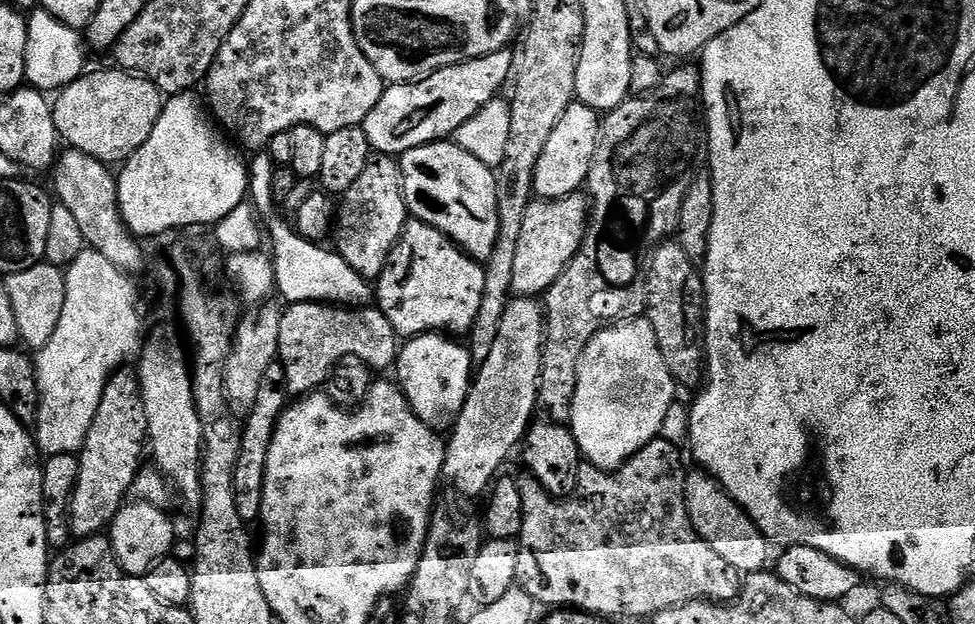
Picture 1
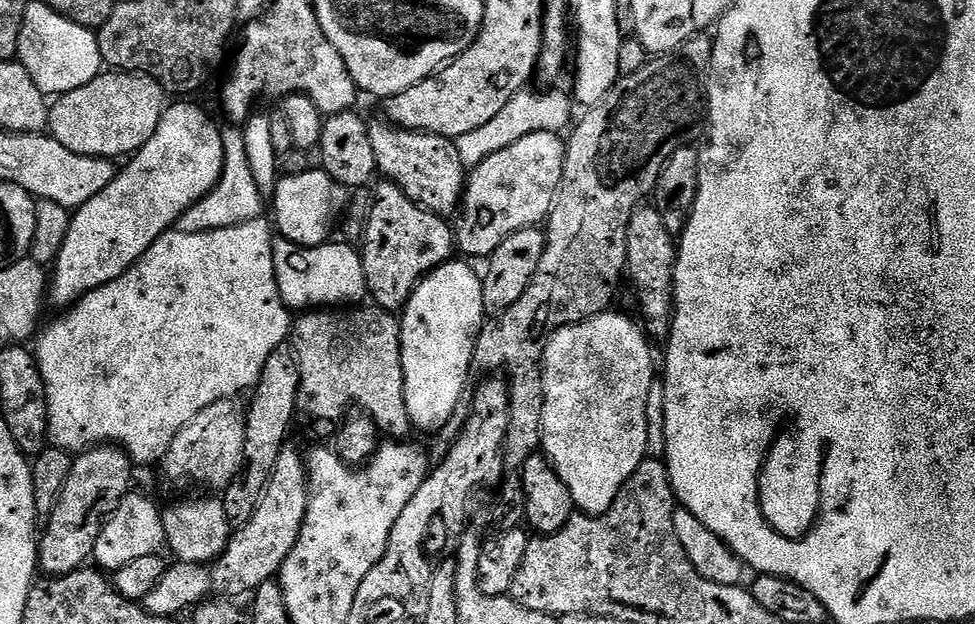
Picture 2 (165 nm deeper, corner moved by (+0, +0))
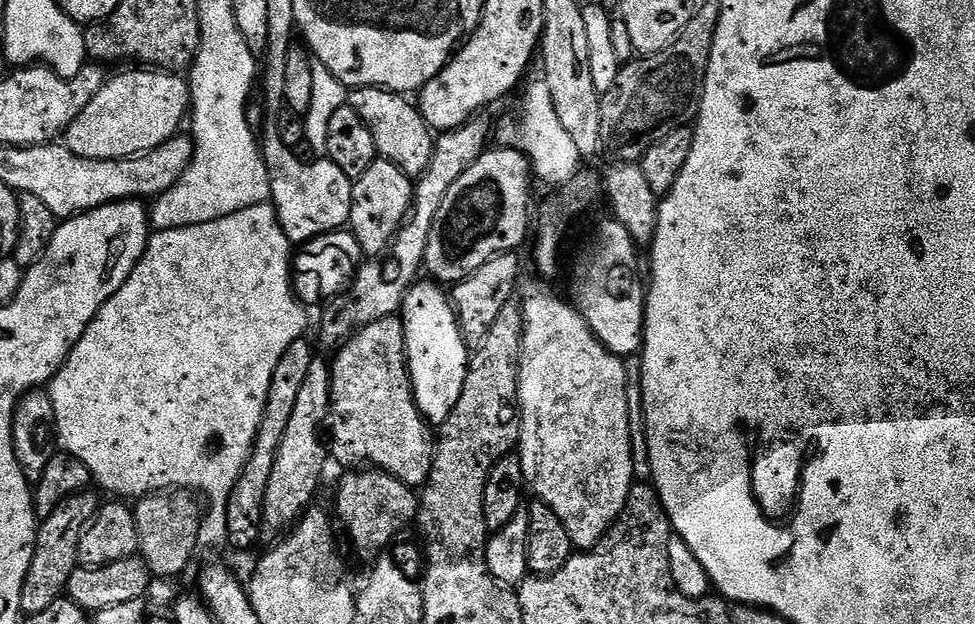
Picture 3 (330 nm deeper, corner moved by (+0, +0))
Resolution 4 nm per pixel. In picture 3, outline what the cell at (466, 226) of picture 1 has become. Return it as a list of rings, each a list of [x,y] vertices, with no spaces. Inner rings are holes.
[[[353,88],[347,93],[347,107],[352,108],[366,122],[376,143],[377,157],[389,160],[398,170],[408,176],[423,176],[428,164],[432,161],[434,151],[434,133],[422,118],[419,107],[412,104],[407,95],[389,92],[387,88]]]

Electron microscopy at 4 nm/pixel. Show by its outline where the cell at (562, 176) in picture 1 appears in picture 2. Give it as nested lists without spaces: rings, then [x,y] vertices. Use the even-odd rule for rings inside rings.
[[[555,132],[526,134],[526,138],[518,138],[514,146],[490,154],[486,162],[471,169],[464,186],[462,211],[454,220],[454,235],[461,257],[487,258],[510,234],[547,221],[564,173],[566,144],[560,139]]]

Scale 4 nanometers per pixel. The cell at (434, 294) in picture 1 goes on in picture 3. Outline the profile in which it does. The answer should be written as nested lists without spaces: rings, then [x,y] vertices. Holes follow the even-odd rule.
[[[377,158],[352,185],[350,218],[347,227],[355,243],[365,252],[365,257],[380,258],[387,253],[395,235],[400,231],[410,215],[410,205],[414,200],[414,180],[389,160]]]

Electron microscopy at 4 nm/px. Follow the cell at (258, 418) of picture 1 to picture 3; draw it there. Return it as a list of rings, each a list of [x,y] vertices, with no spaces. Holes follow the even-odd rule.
[[[301,338],[290,342],[290,347],[286,350],[286,354],[282,354],[274,370],[274,378],[270,378],[270,394],[266,398],[262,426],[258,430],[252,453],[242,474],[238,482],[234,482],[234,490],[226,506],[226,530],[228,531],[228,544],[231,547],[252,548],[259,540],[262,540],[266,486],[270,486],[270,473],[274,471],[274,458],[278,458],[278,446],[282,446],[282,434],[286,434],[290,414],[294,410],[298,394],[306,379],[306,370],[310,370],[310,362],[314,358],[314,352],[306,341],[307,339]]]

